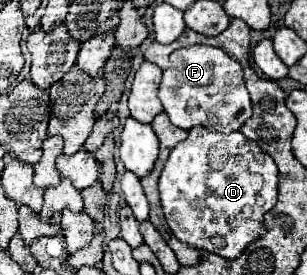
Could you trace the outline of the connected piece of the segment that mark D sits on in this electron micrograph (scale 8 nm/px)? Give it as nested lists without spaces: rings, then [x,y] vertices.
[[[196,126],[188,130],[188,138],[178,142],[162,168],[160,180],[160,200],[166,222],[174,236],[194,248],[208,250],[220,254],[224,258],[238,258],[242,250],[256,238],[260,238],[264,230],[262,216],[276,204],[278,194],[278,168],[274,160],[260,150],[260,146],[240,132],[218,132],[212,128]]]

